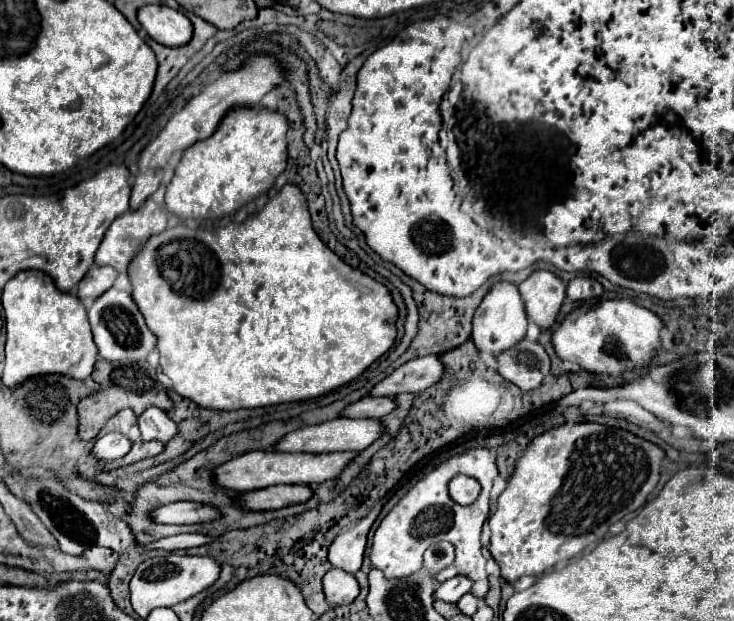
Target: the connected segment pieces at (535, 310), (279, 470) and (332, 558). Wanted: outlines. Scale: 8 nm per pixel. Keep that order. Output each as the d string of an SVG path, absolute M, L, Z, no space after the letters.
M536 269L526 281L518 285L520 295L524 297L526 313L536 321L540 329L548 329L566 297L566 285L552 271Z
M250 451L236 459L230 459L214 469L212 479L222 489L230 491L254 491L264 489L270 485L316 485L328 479L334 479L342 473L344 465L354 457L356 453L332 453L332 455L300 455L300 453L274 453L274 451Z
M378 507L372 509L372 515L360 519L352 529L340 533L328 547L328 561L334 567L344 567L348 573L356 573L362 567L362 557L366 549L366 535L378 517Z

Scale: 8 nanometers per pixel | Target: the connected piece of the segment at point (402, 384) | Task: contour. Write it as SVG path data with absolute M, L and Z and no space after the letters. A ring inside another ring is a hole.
M436 355L416 357L398 369L394 369L386 379L376 383L370 397L394 397L398 393L420 393L428 389L436 379L440 379L444 367Z

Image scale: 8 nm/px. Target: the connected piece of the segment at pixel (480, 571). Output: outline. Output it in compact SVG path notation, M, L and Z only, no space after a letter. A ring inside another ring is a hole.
M474 447L474 449L466 449L466 451L446 459L444 463L434 467L430 473L426 473L392 507L392 511L380 521L380 525L374 533L374 543L372 543L372 553L370 553L372 565L376 569L382 569L386 577L408 577L420 569L422 555L428 549L428 545L438 541L438 539L444 539L456 547L456 559L450 567L440 571L436 575L436 579L442 583L442 581L448 581L456 575L468 575L474 581L472 593L480 595L480 599L484 601L484 595L488 591L488 579L486 579L486 571L484 571L486 559L482 555L480 531L482 531L482 523L490 511L488 509L488 495L492 489L492 481L498 473L494 461L496 461L496 453L492 449ZM458 473L470 475L482 485L480 497L470 507L456 505L448 495L448 481Z

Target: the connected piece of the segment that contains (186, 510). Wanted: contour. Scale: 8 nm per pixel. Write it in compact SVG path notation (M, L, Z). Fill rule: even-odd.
M172 503L162 505L148 513L152 521L156 523L182 523L182 521L210 521L218 517L218 511L214 507L202 507L200 503Z

